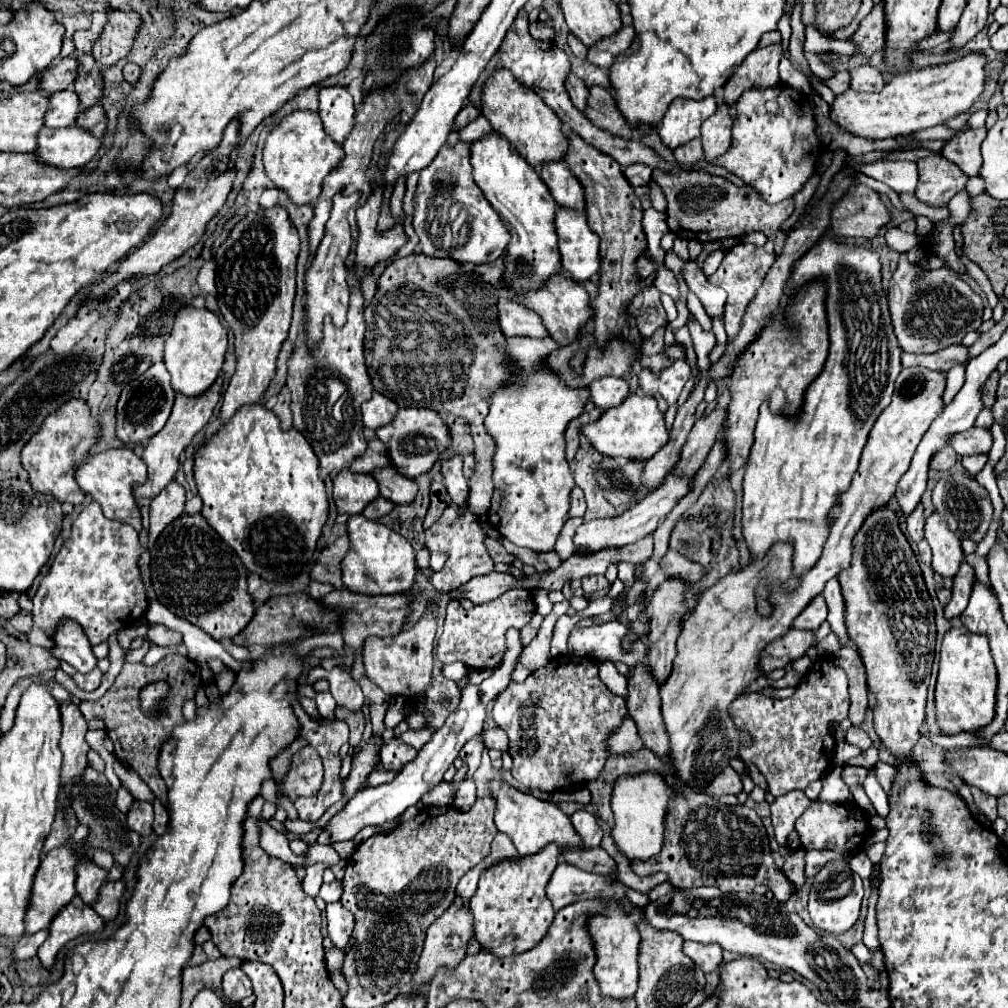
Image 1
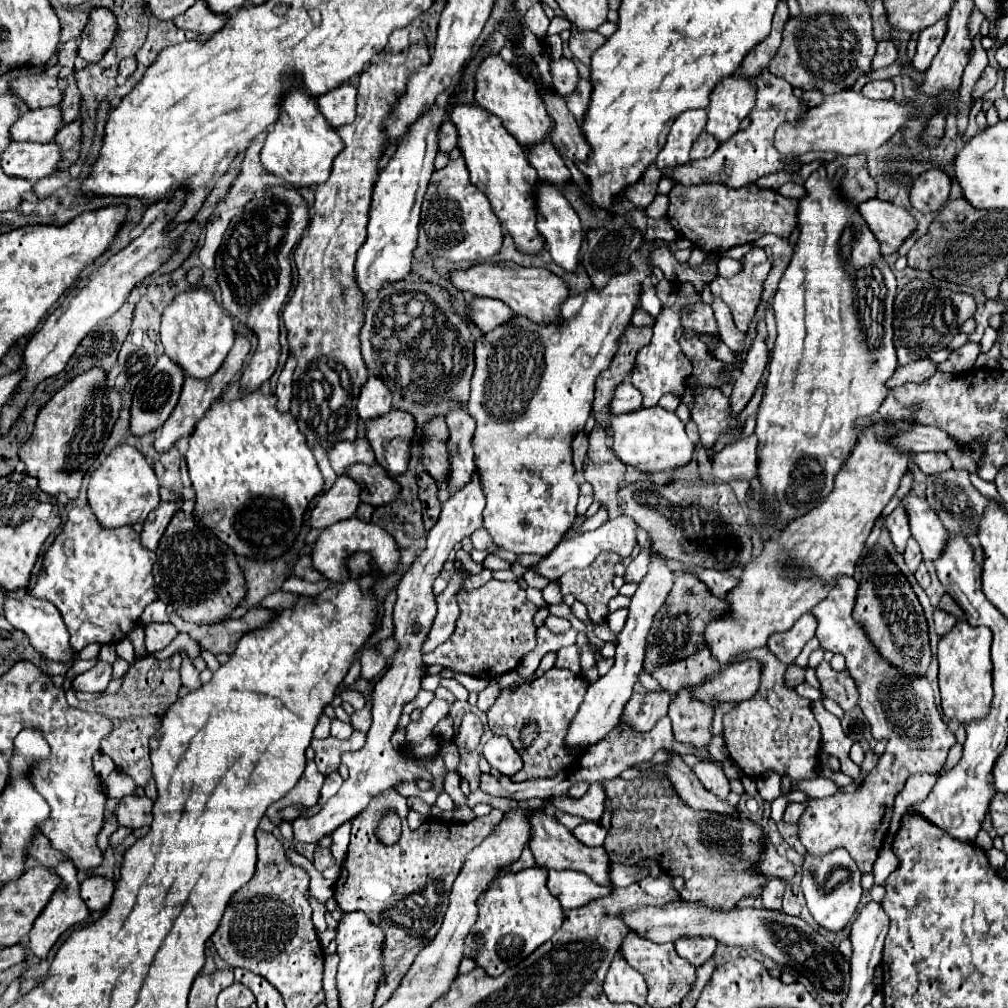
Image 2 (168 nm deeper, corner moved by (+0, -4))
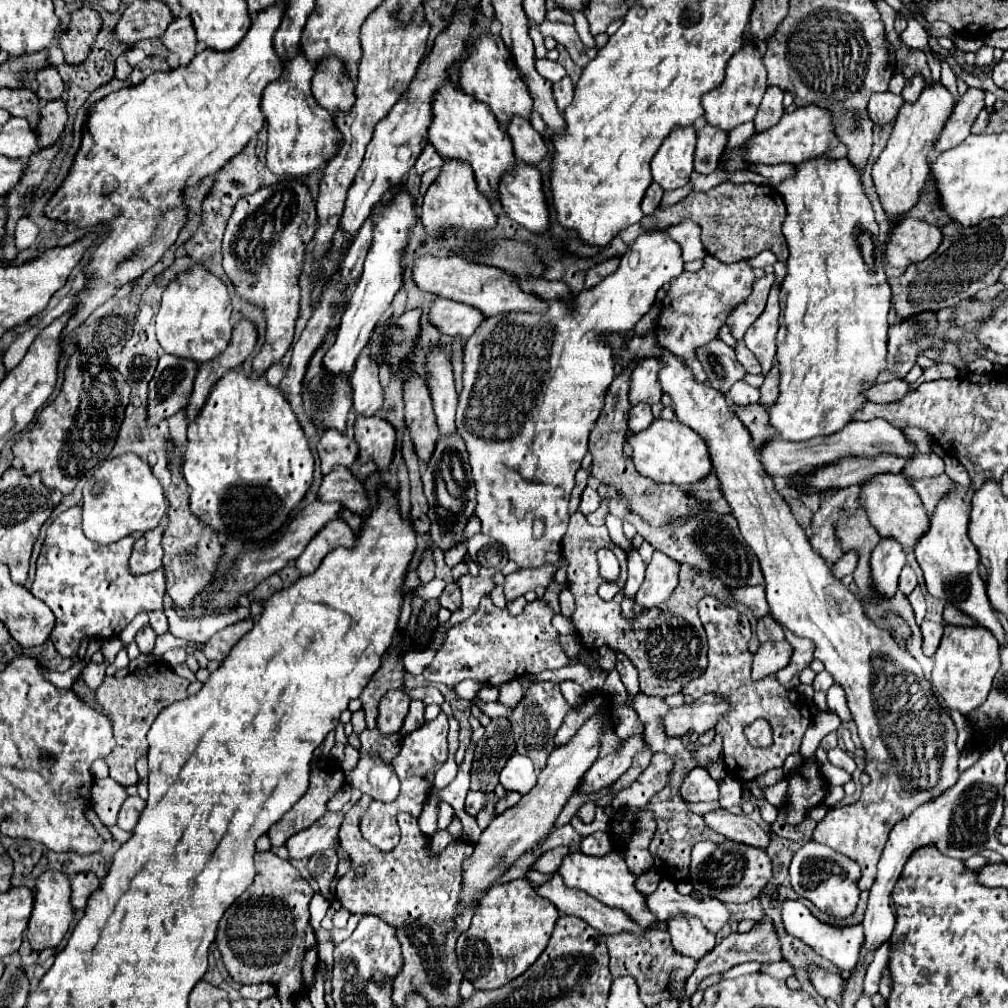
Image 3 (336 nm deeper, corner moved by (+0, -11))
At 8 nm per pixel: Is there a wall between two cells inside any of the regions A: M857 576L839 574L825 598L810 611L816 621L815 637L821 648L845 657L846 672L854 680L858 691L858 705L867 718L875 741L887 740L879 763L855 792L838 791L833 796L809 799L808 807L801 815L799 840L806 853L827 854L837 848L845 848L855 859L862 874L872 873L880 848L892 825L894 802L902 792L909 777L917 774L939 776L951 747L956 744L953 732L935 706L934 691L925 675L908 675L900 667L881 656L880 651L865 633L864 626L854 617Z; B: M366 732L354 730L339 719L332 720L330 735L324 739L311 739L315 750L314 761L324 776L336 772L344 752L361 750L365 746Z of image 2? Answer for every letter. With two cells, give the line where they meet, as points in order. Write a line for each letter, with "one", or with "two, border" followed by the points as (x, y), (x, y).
A: one
B: two, border (354, 730), (347, 739), (338, 739), (330, 735)

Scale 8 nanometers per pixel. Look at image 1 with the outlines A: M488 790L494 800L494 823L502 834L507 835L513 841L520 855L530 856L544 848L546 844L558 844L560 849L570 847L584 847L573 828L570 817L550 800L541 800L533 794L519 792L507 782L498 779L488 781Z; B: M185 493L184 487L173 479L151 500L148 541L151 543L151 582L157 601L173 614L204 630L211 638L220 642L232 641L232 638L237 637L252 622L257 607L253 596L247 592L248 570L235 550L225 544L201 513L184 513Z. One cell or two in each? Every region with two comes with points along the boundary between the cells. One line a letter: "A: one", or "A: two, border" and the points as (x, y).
A: one
B: two, border (183, 513), (174, 519), (151, 544)

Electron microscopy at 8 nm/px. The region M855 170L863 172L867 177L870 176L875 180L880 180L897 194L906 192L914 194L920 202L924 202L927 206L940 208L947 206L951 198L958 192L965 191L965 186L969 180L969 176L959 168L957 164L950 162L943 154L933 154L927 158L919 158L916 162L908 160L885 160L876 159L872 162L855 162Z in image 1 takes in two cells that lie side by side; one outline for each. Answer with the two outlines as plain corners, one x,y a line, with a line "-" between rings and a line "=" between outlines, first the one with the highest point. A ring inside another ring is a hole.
943,154
919,158
918,184
914,195
927,206
947,206
958,192
965,191
969,176
=
876,159
872,162
855,162
855,170
863,172
867,177
880,180
897,194
906,192
914,194
918,184
918,168
916,162
908,160

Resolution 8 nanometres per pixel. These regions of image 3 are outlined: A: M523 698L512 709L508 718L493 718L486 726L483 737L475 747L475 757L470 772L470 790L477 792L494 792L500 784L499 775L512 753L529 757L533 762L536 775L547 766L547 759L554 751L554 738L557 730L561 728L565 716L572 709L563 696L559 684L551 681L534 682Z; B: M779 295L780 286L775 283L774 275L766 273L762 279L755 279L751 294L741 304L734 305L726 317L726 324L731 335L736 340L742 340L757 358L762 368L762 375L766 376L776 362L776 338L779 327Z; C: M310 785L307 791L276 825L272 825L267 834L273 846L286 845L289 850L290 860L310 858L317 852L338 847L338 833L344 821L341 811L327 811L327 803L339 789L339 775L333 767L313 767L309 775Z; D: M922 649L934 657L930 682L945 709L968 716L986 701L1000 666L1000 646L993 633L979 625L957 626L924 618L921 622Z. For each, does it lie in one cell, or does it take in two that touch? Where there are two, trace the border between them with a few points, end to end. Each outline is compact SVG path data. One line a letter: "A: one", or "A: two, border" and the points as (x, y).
A: two, border (508, 718), (512, 739), (515, 742), (515, 751)
B: two, border (774, 282), (770, 286), (763, 310), (748, 327), (742, 339)
C: two, border (328, 812), (317, 818), (310, 825), (295, 832), (285, 842), (286, 844)
D: two, border (945, 624), (940, 640), (934, 656)

